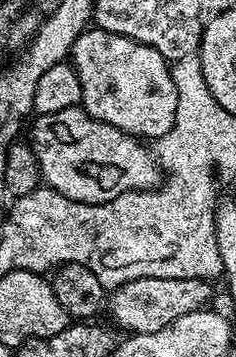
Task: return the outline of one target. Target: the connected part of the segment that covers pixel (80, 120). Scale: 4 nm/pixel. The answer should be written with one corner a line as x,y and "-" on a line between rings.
80,106
63,109
59,113
37,115
32,120
27,143
37,158
40,178
44,186
52,187
63,197
80,203
106,203
128,191
152,191
161,186
163,172
155,158
142,140
115,129
95,117
91,117

